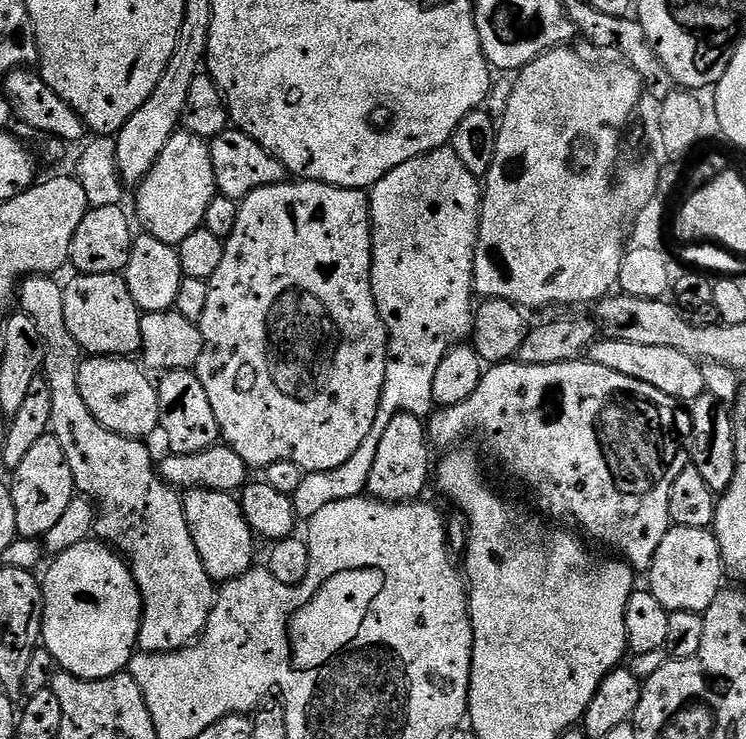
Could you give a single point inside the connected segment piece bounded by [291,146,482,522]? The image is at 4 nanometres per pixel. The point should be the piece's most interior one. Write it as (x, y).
(425, 214)

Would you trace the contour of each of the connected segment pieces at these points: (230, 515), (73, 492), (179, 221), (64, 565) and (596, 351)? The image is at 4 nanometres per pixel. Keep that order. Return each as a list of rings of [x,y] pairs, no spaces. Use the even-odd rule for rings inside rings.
[[[189,488],[183,493],[184,513],[190,526],[190,538],[198,550],[198,558],[206,566],[213,581],[223,582],[249,572],[254,567],[252,560],[252,539],[254,533],[246,522],[240,501],[231,492]]]
[[[51,434],[38,438],[11,476],[17,537],[35,540],[47,536],[50,530],[54,530],[58,518],[66,514],[70,502],[77,495],[76,483],[70,474],[70,466],[66,466],[66,454],[62,454],[62,446],[58,446]]]
[[[177,130],[164,143],[163,150],[135,192],[136,216],[147,235],[173,246],[179,246],[186,238],[190,238],[190,234],[203,225],[206,206],[210,206],[218,194],[214,166],[210,162],[210,150],[205,137]]]
[[[96,538],[84,540],[78,546],[70,546],[70,550],[59,553],[56,560],[48,568],[48,573],[42,576],[42,595],[44,597],[44,630],[42,633],[42,646],[49,652],[57,669],[69,672],[79,680],[101,680],[110,678],[114,674],[125,671],[138,648],[140,639],[140,619],[144,613],[144,604],[140,601],[140,591],[136,585],[136,579],[132,577],[132,570],[127,563],[109,545]]]
[[[600,338],[588,349],[586,356],[593,364],[606,366],[606,370],[614,370],[618,374],[626,374],[626,378],[646,382],[646,386],[654,386],[654,390],[662,390],[662,394],[667,396],[681,396],[685,402],[697,400],[705,395],[701,365],[686,354],[678,350],[669,350],[666,346],[638,346],[625,340]]]

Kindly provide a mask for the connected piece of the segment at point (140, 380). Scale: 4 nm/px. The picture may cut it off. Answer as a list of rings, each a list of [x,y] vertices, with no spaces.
[[[92,356],[81,363],[76,381],[82,402],[86,402],[90,414],[94,414],[106,430],[114,430],[114,434],[123,436],[148,438],[152,431],[157,431],[160,423],[157,385],[148,381],[149,373],[139,363],[132,362],[115,356]]]

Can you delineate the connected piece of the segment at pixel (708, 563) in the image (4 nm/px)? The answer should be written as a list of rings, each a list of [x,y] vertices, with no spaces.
[[[669,527],[662,546],[654,554],[652,567],[646,573],[647,587],[669,612],[690,610],[703,614],[722,591],[720,579],[725,579],[726,569],[720,557],[720,547],[715,531],[706,528]]]

